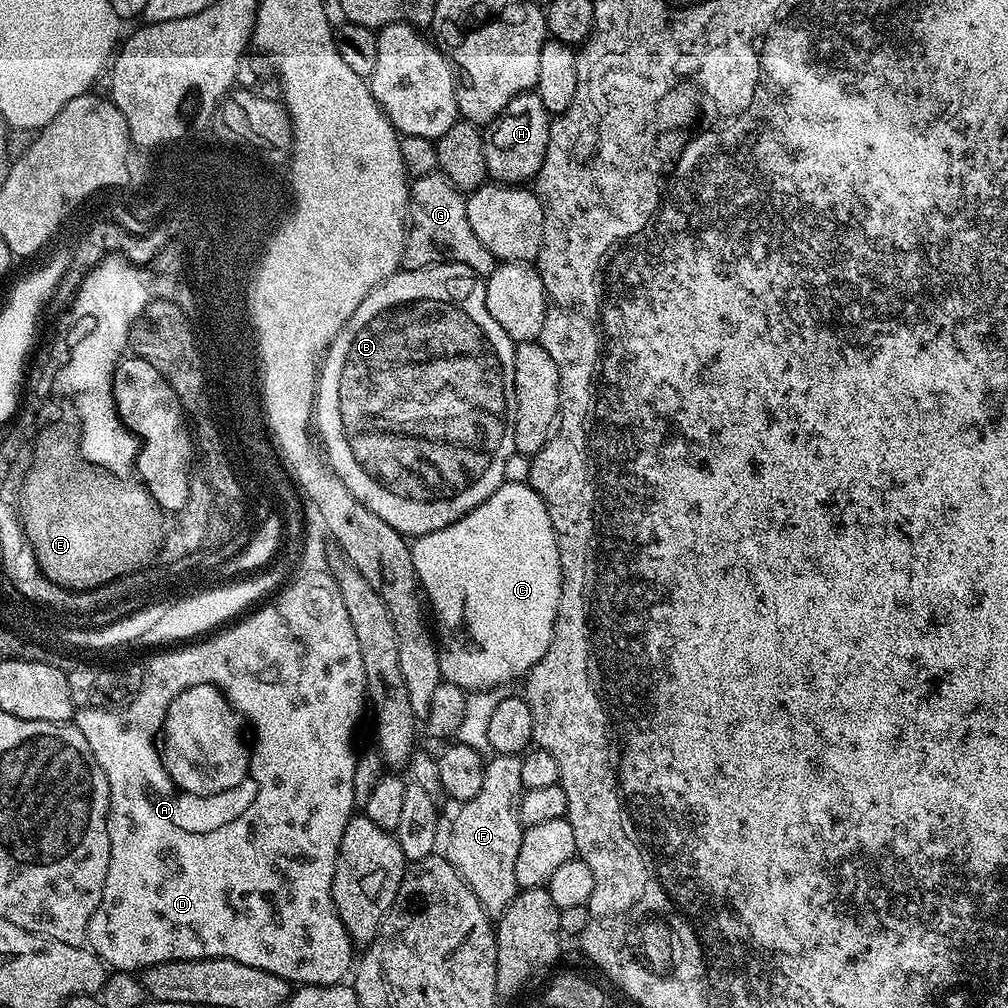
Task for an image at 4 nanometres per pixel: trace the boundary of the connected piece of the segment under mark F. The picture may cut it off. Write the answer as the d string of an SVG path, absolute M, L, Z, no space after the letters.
M493 755L484 765L482 786L478 794L461 803L448 832L446 855L450 866L464 879L464 885L478 898L489 917L504 915L515 898L518 885L514 878L514 865L518 862L518 846L522 846L525 827L520 822L518 806L522 786L520 756Z

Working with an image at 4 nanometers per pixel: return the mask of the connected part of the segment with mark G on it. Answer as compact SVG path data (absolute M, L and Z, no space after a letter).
M439 171L415 177L408 190L408 219L404 237L405 269L429 268L432 264L465 264L474 274L486 278L496 269L498 261L470 230L466 218L466 196L450 183Z

